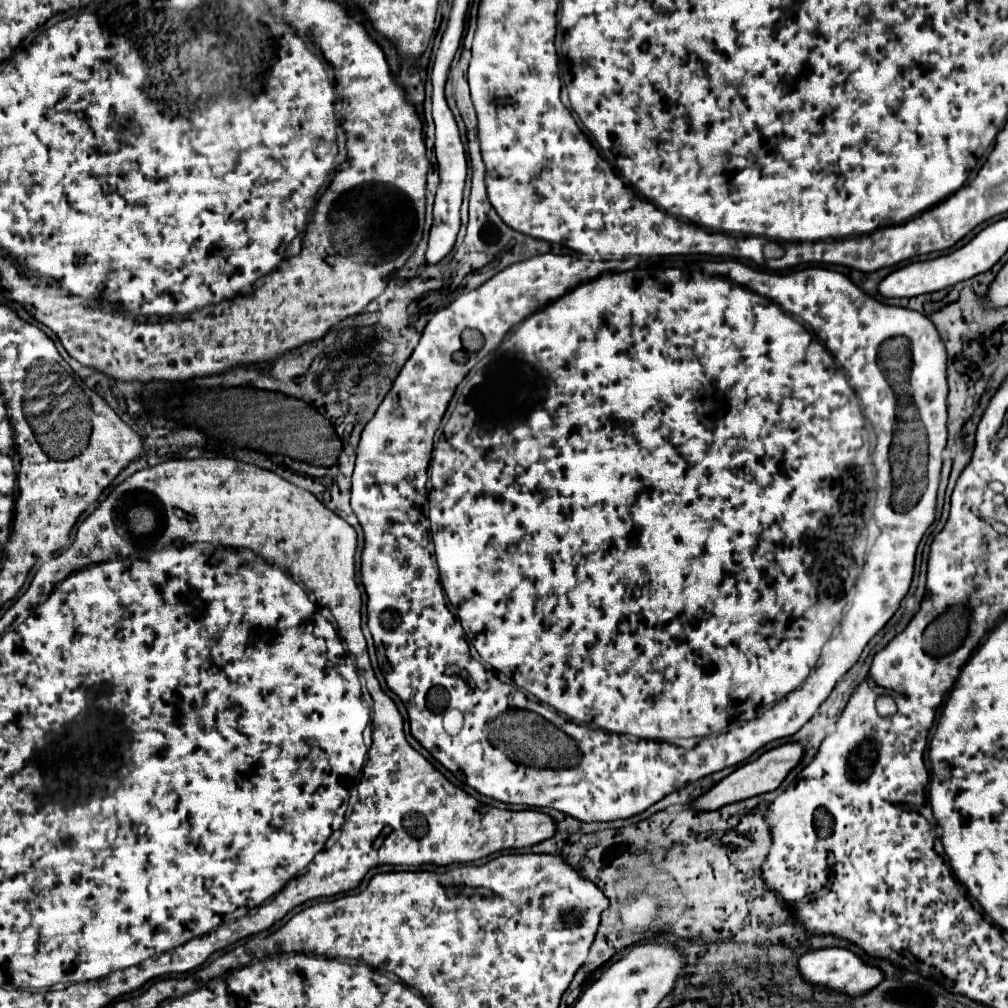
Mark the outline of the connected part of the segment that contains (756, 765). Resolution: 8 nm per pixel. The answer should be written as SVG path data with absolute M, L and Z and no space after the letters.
M788 742L788 744L782 744L778 748L766 750L754 762L748 762L748 764L740 766L736 772L732 772L722 782L718 782L710 792L700 796L692 806L700 808L702 812L708 812L708 810L714 810L714 808L722 808L722 806L726 806L730 802L740 802L740 800L746 800L746 798L752 798L752 796L760 796L760 794L772 792L784 782L788 772L794 766L800 764L802 756L804 756L804 744L802 742Z

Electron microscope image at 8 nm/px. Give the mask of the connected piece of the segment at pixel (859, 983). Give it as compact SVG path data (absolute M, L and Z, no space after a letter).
M848 948L810 950L810 952L800 956L798 968L800 968L802 976L806 976L806 980L810 980L812 984L826 984L828 988L834 988L834 990L840 990L840 992L846 992L852 996L860 996L884 980L884 974L878 966L866 964L858 954L854 954Z

